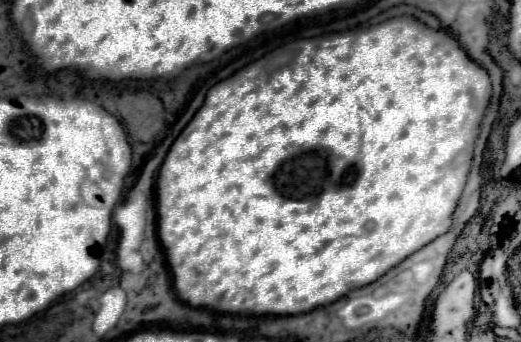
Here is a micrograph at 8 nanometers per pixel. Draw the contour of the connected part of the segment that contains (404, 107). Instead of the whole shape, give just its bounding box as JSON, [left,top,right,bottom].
[156,16,492,316]

